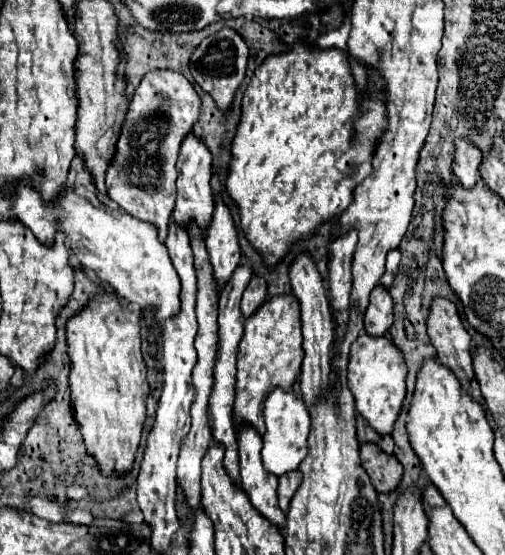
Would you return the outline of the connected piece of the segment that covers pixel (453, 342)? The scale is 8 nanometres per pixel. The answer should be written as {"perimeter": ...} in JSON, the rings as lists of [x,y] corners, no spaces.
{"perimeter":[[[434,297],[432,305],[430,305],[430,313],[428,313],[426,325],[428,325],[428,335],[430,335],[430,341],[432,341],[432,345],[434,345],[434,347],[436,347],[436,351],[438,351],[438,361],[456,373],[456,377],[460,379],[462,387],[466,389],[466,393],[468,393],[470,397],[474,397],[474,401],[482,403],[480,387],[478,387],[478,381],[476,381],[474,371],[472,371],[470,335],[468,335],[468,331],[464,329],[462,321],[460,321],[460,315],[458,315],[456,305],[454,305],[452,301],[444,299],[444,297]]]}

